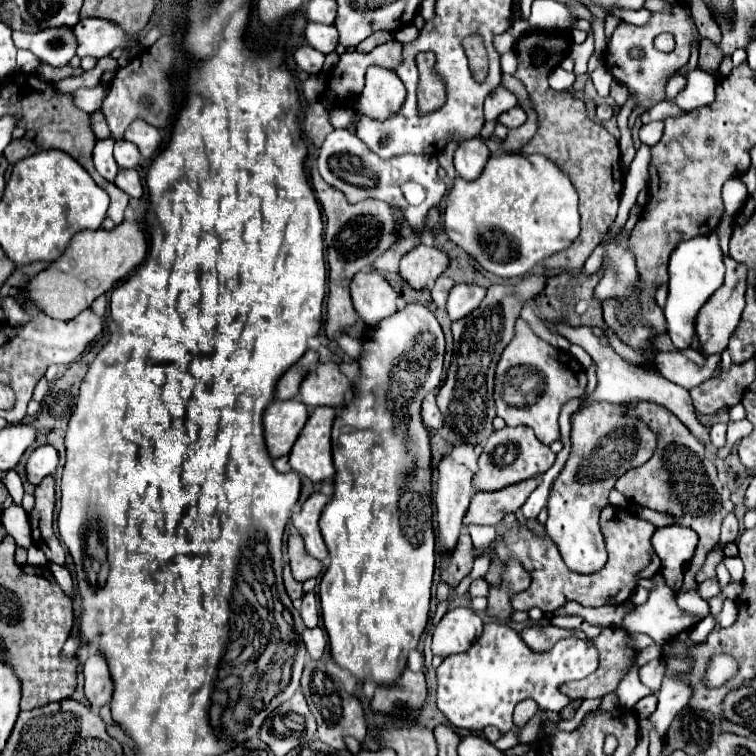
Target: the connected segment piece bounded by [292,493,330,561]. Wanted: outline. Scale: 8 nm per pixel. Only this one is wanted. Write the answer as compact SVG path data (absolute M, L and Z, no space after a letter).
M312 493L308 497L308 501L292 515L292 523L298 529L298 533L302 535L304 543L306 543L306 551L320 561L324 561L328 557L328 549L324 545L320 527L318 527L320 515L328 501L330 501L330 497L326 497L322 493Z

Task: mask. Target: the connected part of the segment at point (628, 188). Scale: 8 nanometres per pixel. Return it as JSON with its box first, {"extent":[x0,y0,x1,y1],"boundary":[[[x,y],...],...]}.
{"extent":[616,145,650,223],"boundary":[[[642,145],[636,151],[636,157],[630,165],[630,171],[626,175],[622,199],[620,199],[620,209],[618,209],[618,219],[616,223],[626,223],[630,207],[636,203],[636,197],[642,189],[647,189],[649,181],[650,147]]]}

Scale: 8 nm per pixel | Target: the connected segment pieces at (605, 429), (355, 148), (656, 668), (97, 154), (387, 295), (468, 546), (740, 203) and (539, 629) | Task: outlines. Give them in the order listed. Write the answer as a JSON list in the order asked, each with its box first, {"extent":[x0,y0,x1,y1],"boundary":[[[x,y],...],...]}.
[{"extent":[546,401,654,573],"boundary":[[[600,401],[572,415],[572,449],[552,485],[546,521],[546,533],[558,543],[566,567],[576,573],[594,573],[606,563],[606,547],[598,517],[608,505],[608,491],[614,489],[614,481],[622,473],[646,463],[654,447],[654,433],[642,421],[626,415],[622,405]]]},{"extent":[318,129,446,229],"boundary":[[[334,129],[322,143],[318,155],[318,171],[326,183],[346,193],[350,203],[374,197],[402,209],[404,217],[414,229],[424,225],[430,207],[438,205],[446,193],[444,181],[436,175],[438,161],[432,155],[400,155],[390,161],[374,155],[358,137],[348,129]]]},{"extent":[640,659,666,693],"boundary":[[[654,659],[654,661],[646,663],[644,667],[640,667],[640,681],[656,693],[658,687],[662,685],[664,671],[666,671],[666,669],[662,667],[662,659]]]},{"extent":[94,139,118,181],"boundary":[[[102,139],[96,143],[94,147],[94,165],[96,165],[96,171],[108,179],[108,181],[114,181],[116,173],[118,173],[118,163],[114,161],[112,157],[112,147],[114,147],[114,139]]]},{"extent":[350,271,398,327],"boundary":[[[374,271],[356,273],[350,283],[350,293],[356,313],[368,327],[376,327],[376,323],[380,323],[384,317],[398,311],[396,291],[382,275]]]},{"extent":[442,531,474,587],"boundary":[[[464,531],[458,539],[458,545],[452,553],[442,551],[442,561],[444,561],[444,569],[442,569],[442,581],[446,581],[450,587],[456,587],[464,577],[470,575],[472,565],[474,565],[474,545],[470,535]]]},{"extent":[722,177,748,218],"boundary":[[[739,177],[729,179],[722,188],[724,213],[731,218],[735,218],[742,207],[744,207],[748,196],[746,186]]]},{"extent":[522,625,574,651],"boundary":[[[530,625],[522,631],[522,639],[532,651],[546,651],[566,635],[574,635],[574,633],[566,629],[546,629],[546,625]]]}]

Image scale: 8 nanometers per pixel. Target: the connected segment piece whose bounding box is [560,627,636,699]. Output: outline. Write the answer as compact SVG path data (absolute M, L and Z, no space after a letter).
M605 627L596 639L594 647L600 653L598 669L580 681L570 681L560 687L570 699L596 699L612 693L620 681L622 671L634 663L636 651L626 645L626 637L620 629Z

